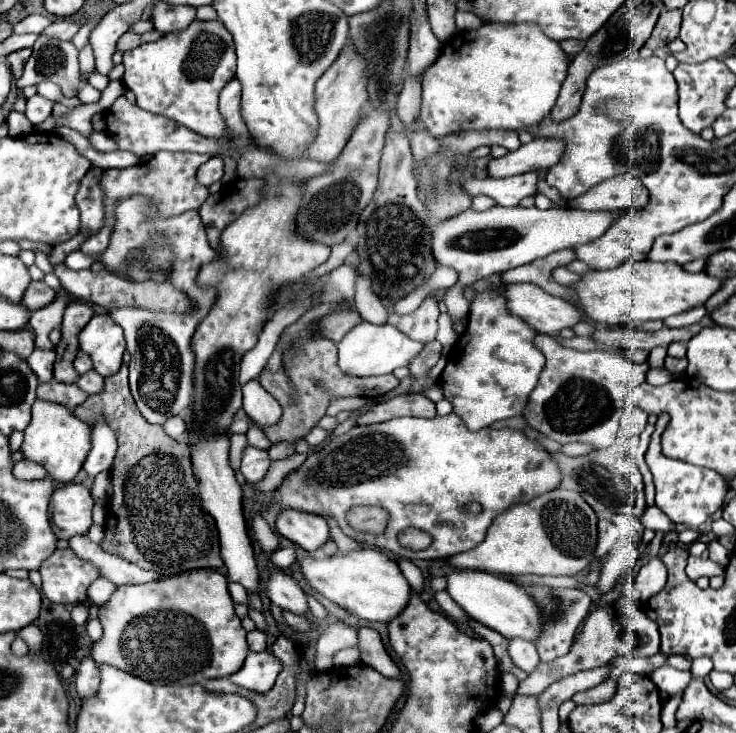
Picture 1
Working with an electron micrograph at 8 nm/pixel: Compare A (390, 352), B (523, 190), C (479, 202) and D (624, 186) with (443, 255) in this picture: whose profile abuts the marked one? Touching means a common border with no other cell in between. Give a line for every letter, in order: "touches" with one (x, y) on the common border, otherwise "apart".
A: apart
B: touches (507, 206)
C: touches (482, 210)
D: touches (596, 210)

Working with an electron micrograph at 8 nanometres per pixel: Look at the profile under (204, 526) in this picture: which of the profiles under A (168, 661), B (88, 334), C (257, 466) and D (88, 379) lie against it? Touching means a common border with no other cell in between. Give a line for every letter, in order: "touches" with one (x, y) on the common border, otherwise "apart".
A: touches (188, 571)
B: touches (114, 373)
C: apart
D: touches (100, 389)

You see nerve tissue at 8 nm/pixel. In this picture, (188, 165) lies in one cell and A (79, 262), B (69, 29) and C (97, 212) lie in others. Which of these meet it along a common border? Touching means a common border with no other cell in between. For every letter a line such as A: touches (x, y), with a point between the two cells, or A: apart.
A: touches (87, 254)
B: apart
C: touches (103, 206)

